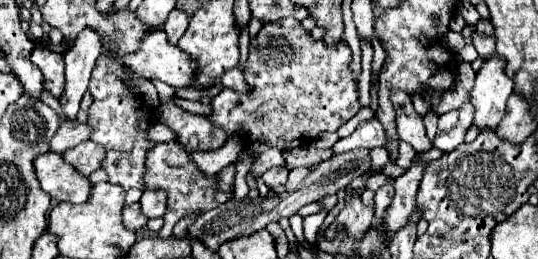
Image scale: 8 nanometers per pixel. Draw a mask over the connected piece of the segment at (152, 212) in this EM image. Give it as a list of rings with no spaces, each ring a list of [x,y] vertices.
[[[146,190],[140,198],[140,206],[148,218],[162,218],[166,214],[166,192]]]

